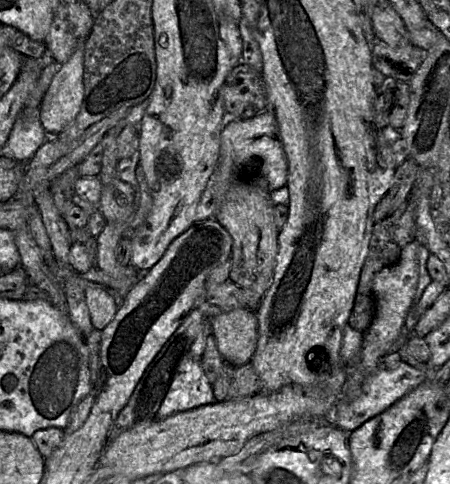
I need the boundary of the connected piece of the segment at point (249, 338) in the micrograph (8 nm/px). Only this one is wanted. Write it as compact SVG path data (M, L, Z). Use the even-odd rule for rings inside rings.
M234 309L211 318L211 332L226 363L238 367L251 361L257 347L256 312Z

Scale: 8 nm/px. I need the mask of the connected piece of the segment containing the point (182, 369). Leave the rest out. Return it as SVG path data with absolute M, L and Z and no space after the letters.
M189 352L180 362L155 419L165 419L216 402L212 384L205 375L200 358L193 358Z

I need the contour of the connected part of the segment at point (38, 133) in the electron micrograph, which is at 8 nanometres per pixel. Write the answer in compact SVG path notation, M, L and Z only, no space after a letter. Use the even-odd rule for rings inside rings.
M25 112L20 114L2 149L2 156L12 157L23 163L27 163L33 157L47 138L38 117L39 113L37 116Z

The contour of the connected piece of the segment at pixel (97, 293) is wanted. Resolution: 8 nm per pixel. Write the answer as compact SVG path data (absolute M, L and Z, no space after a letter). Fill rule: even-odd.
M89 286L84 289L84 295L92 325L101 331L114 318L117 303L112 294L102 287Z

